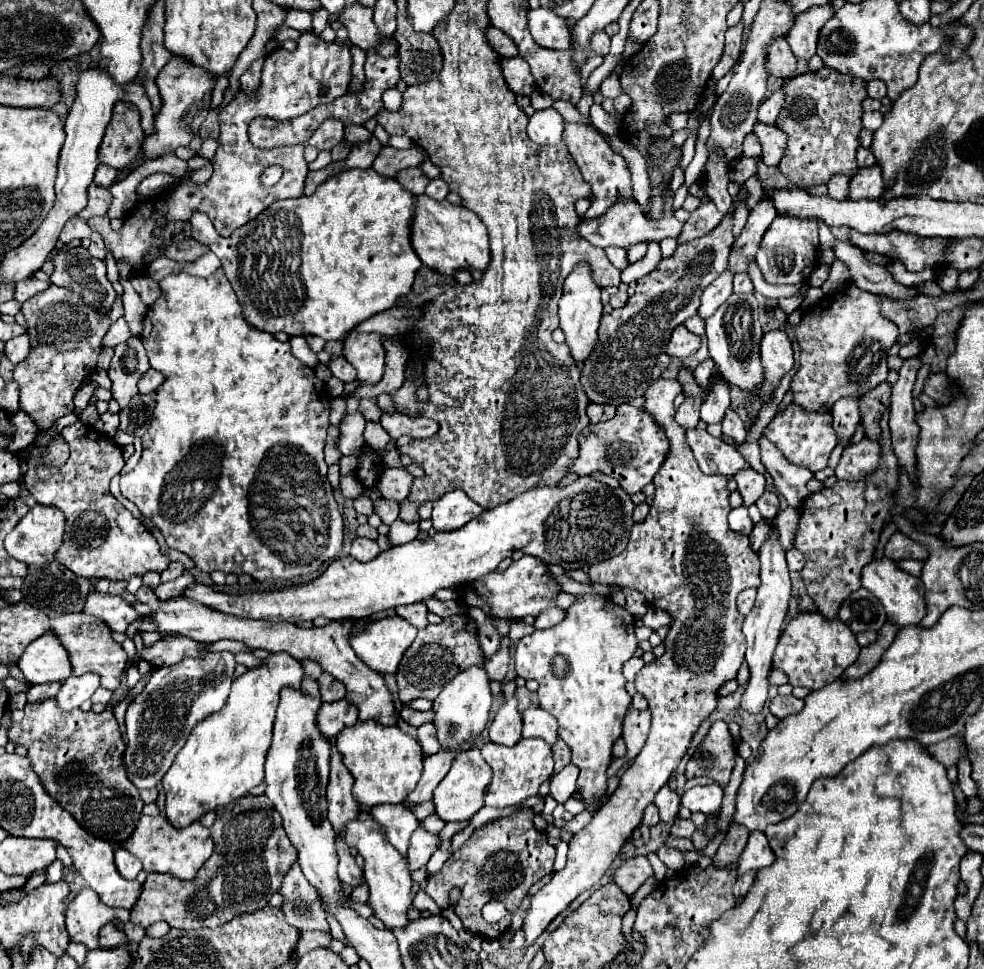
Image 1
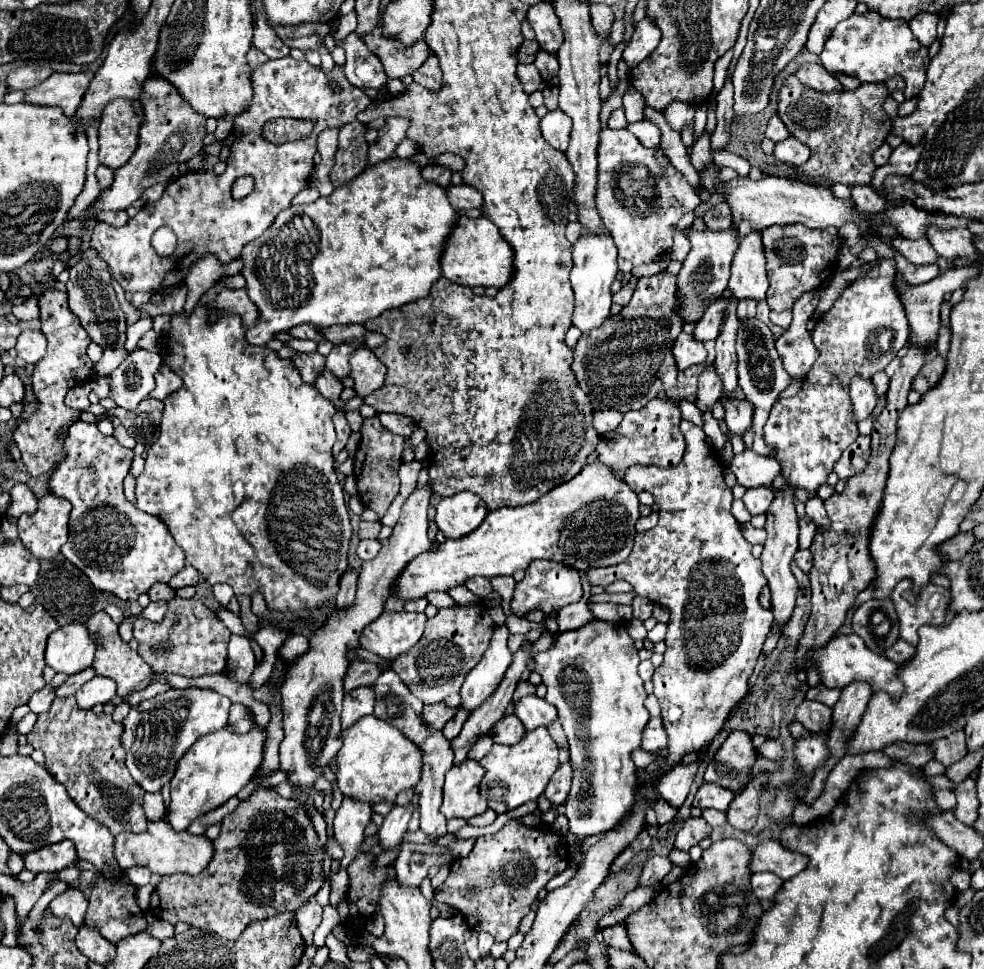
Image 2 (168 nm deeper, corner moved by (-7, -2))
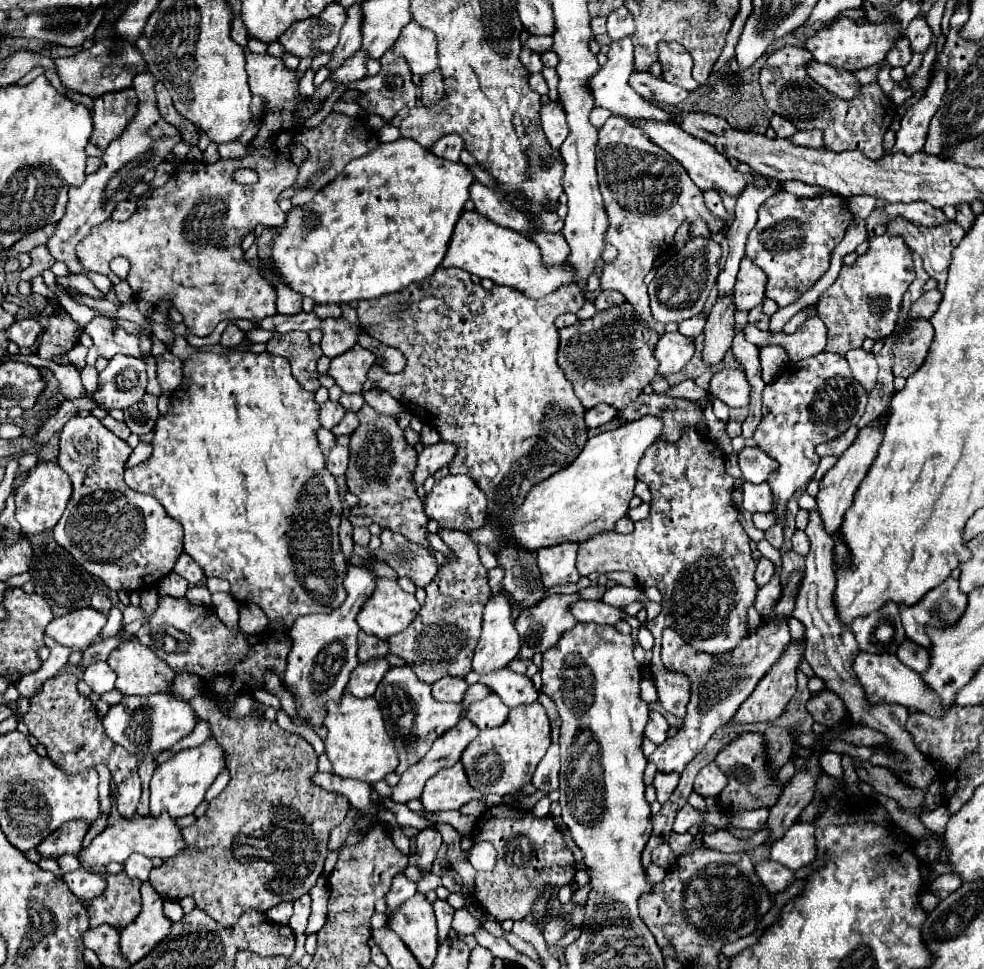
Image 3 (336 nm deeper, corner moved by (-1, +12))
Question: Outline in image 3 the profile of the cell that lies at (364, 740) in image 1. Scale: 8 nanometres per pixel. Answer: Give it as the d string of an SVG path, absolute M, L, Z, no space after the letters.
M344 694L340 702L328 702L324 726L328 730L328 736L324 740L326 744L324 752L332 762L334 774L374 784L378 780L384 780L386 774L396 770L398 766L396 750L390 736L386 734L382 712L378 710L378 702L374 700L374 696L356 698L352 694Z

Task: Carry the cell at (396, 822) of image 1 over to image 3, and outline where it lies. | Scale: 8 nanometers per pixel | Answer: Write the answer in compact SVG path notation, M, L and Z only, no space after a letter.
M398 874L394 880L392 880L392 888L390 892L386 894L384 902L386 902L386 918L390 920L390 916L408 900L416 894L416 882L408 880L404 874Z

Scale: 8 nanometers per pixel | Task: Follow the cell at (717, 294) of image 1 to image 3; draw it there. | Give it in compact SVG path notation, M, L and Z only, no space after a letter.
M698 314L696 318L690 318L690 320L680 322L678 332L684 334L684 336L690 336L690 338L696 338L696 336L702 334L702 330L704 330L704 322L706 322L706 318L704 318L702 314Z

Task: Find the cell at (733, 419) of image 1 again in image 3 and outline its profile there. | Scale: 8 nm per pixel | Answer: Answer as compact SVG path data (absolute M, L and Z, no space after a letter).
M724 368L716 372L710 380L708 392L730 408L744 408L750 404L750 384L746 372L740 368Z

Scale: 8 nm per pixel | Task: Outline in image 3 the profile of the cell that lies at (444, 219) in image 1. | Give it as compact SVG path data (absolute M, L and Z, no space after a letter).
M462 212L452 240L448 244L448 252L442 260L444 268L456 266L470 274L476 274L480 278L490 278L498 286L510 286L528 298L544 298L552 290L574 284L576 282L576 270L570 266L570 262L558 264L558 266L546 266L540 254L540 248L534 240L528 236L502 228L494 222L488 222L488 218L472 212Z

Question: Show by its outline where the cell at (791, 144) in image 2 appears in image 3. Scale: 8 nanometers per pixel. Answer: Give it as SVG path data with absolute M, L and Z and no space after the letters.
M806 130L806 132L796 132L790 142L804 148L824 148L822 138L824 138L822 130Z

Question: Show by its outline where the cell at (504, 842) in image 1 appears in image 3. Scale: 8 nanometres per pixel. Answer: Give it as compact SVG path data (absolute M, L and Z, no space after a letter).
M506 804L492 806L480 818L476 842L482 840L488 840L496 848L498 858L492 872L480 872L476 876L474 896L484 912L500 922L506 918L522 920L534 910L536 898L542 896L548 886L560 888L574 882L578 870L576 860L550 816L536 818L532 812L522 808Z

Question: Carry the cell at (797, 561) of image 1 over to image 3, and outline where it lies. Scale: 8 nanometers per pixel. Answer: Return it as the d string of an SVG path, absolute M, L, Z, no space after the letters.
M796 530L796 532L794 532L794 536L792 536L792 546L794 546L794 550L796 550L798 554L806 556L806 554L808 554L808 550L810 550L810 540L808 540L806 532Z

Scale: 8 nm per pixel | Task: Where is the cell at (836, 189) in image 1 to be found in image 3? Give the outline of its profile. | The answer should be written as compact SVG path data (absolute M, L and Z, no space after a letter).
M894 218L888 224L888 234L906 238L906 244L920 254L928 276L934 278L942 290L950 266L950 254L966 232L958 226L958 222L948 222L948 226L918 228L904 218Z

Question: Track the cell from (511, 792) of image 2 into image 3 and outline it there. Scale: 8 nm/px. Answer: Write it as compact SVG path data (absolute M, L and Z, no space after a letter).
M540 702L518 706L510 710L508 720L500 728L480 730L478 738L470 742L470 746L462 754L464 772L472 788L480 790L482 794L510 794L520 790L524 784L532 780L532 774L538 762L544 758L550 746L550 720L546 710Z

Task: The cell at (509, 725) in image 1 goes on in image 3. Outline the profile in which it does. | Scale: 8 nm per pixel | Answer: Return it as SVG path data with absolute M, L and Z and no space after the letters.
M490 694L488 698L484 698L480 702L472 702L466 708L464 716L468 720L472 720L480 730L498 728L508 718L508 706L504 706L504 702L500 702L500 698L496 698L496 694Z

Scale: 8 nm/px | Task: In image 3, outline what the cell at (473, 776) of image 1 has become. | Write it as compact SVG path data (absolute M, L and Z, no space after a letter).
M456 762L456 766L452 768L440 770L434 778L430 778L420 796L424 808L430 812L460 810L460 806L474 798L484 798L488 807L502 803L502 797L497 794L484 796L478 790L472 790L464 774L464 766L460 766L460 762Z

